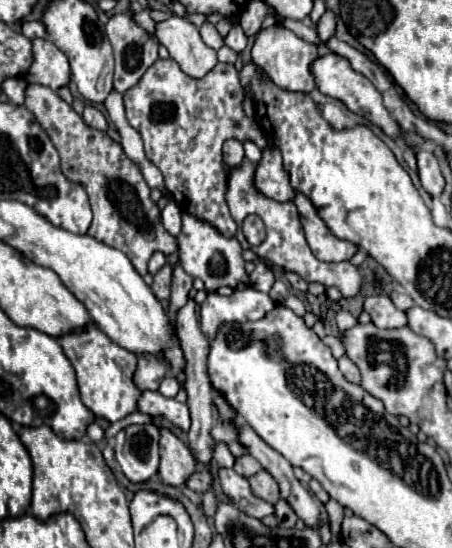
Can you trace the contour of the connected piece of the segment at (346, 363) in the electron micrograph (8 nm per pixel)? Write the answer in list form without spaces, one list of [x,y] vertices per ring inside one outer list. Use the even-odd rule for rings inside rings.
[[[342,356],[338,362],[340,362],[340,370],[342,370],[342,374],[344,374],[350,382],[360,384],[360,372],[358,372],[358,366],[356,366],[348,356]]]

